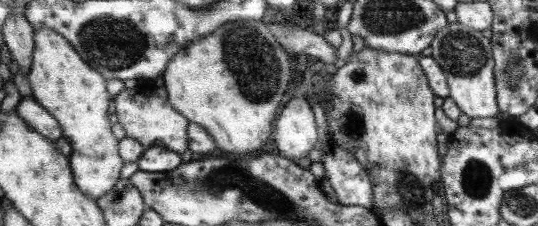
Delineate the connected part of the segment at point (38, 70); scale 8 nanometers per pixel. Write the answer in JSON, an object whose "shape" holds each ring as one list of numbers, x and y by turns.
{"shape":[[44,28,37,31,36,38,33,70,29,76,33,96,65,127,64,136,75,147,70,159,77,185,89,197,99,201,101,196,108,195,118,184,119,172,123,168,123,157,117,152,120,142,111,134,111,95,107,94,105,78,60,32]]}

